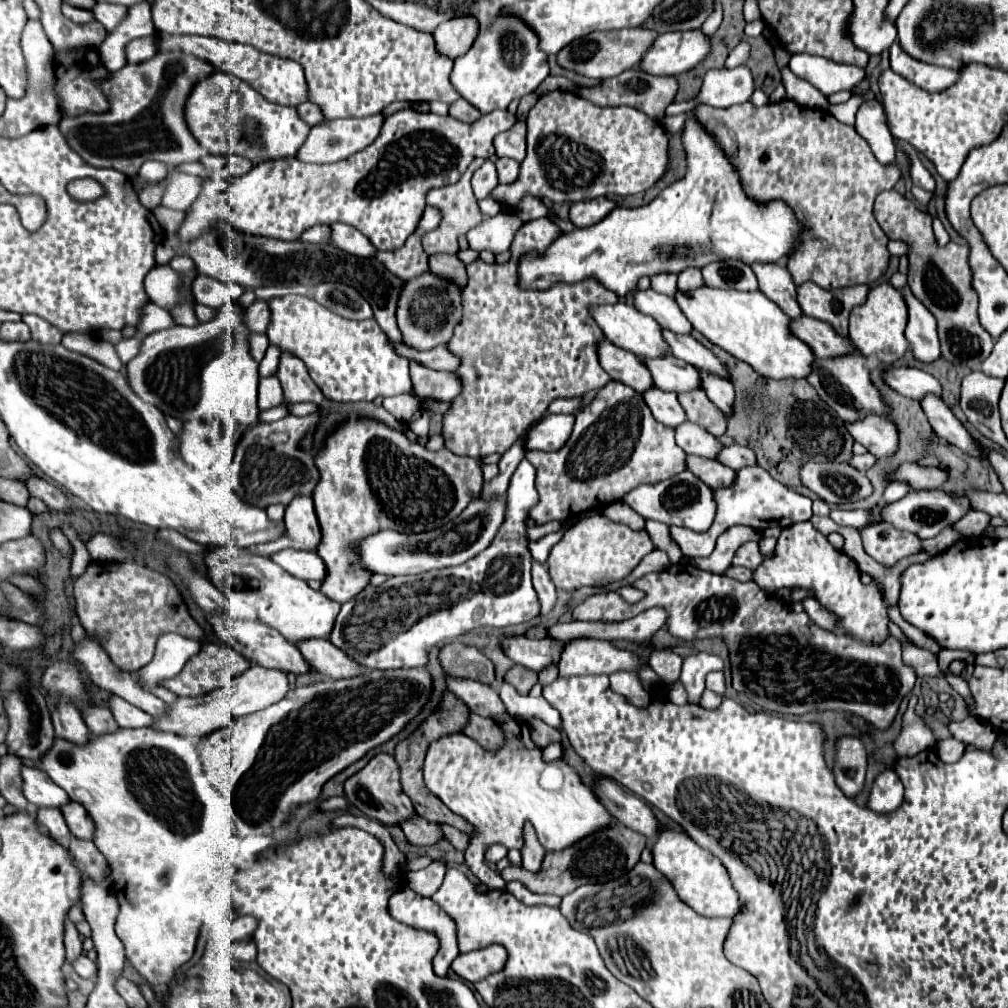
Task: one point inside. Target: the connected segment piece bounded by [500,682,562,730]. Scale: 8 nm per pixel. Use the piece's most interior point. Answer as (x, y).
(524, 707)

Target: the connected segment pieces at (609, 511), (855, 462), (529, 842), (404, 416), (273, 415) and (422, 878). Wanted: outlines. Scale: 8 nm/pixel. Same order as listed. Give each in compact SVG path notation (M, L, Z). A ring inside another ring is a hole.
M612 502L612 504L608 504L604 508L604 516L608 516L610 520L616 520L616 522L624 522L626 526L630 526L634 530L642 530L644 528L644 522L646 522L640 514L636 514L624 502Z
M864 454L864 456L852 456L848 464L854 466L854 468L858 468L860 472L866 472L874 462L876 462L876 458L872 454Z
M526 824L522 832L524 832L524 838L522 838L524 840L524 846L520 850L520 854L522 854L522 866L526 870L530 870L530 872L538 872L546 850L538 842L538 838L534 838L534 828L530 824Z
M402 394L402 396L394 396L394 398L386 398L382 402L382 406L400 422L408 422L414 412L422 406L422 400L416 394Z
M276 406L272 410L266 410L266 412L260 412L260 422L274 422L274 420L280 420L288 414L288 408L286 406Z
M444 858L432 862L430 866L422 868L422 870L416 870L416 872L408 872L406 880L408 880L408 886L416 892L416 894L422 894L422 896L432 896L442 880L444 880L444 872L446 872L446 862Z

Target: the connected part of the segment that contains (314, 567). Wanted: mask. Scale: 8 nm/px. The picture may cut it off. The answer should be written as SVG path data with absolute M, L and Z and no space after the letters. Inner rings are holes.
M286 548L286 550L272 554L270 558L278 566L282 566L286 572L290 572L302 580L324 580L324 576L326 576L326 566L316 552Z

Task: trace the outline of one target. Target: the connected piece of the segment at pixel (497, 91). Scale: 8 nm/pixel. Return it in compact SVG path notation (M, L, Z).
M496 18L484 32L478 34L472 48L454 60L452 86L468 100L476 110L488 114L492 110L506 110L514 98L522 98L534 92L548 76L546 54L538 50L538 36L518 18Z

